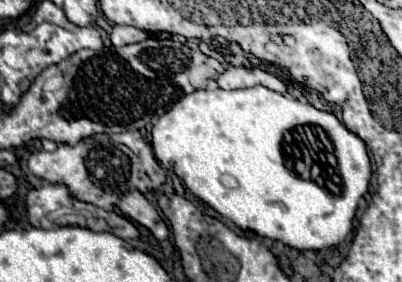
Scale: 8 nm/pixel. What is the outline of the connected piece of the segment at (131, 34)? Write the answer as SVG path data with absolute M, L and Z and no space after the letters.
M113 26L111 30L111 42L113 46L125 46L125 44L137 44L137 42L143 42L149 38L147 32L139 30L139 28L133 28L133 26Z

